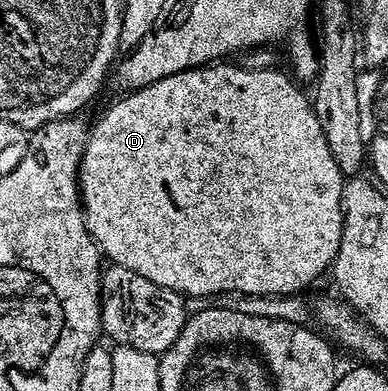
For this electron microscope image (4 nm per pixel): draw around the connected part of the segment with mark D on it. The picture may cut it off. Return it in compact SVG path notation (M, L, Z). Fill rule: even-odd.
M211 63L205 67L197 69L186 69L182 73L176 75L168 75L164 79L160 79L156 83L146 85L143 89L136 89L127 92L126 97L122 97L102 118L98 121L98 126L93 126L92 132L89 134L86 142L86 151L82 156L82 165L78 168L78 187L80 190L80 200L84 206L86 215L86 232L94 237L94 241L98 244L99 250L113 264L122 265L150 279L160 287L170 288L174 292L185 295L186 297L208 297L217 298L217 293L221 295L229 295L232 293L243 293L244 295L260 295L261 297L288 297L291 295L301 294L301 289L306 289L322 272L329 270L333 266L334 261L338 258L340 245L342 243L342 218L344 216L344 174L330 148L328 147L328 139L324 135L324 131L320 127L320 119L316 119L314 107L309 96L306 97L293 85L295 82L289 76L285 77L282 73L277 73L277 68L269 69L251 69L238 65L226 65L230 63Z

